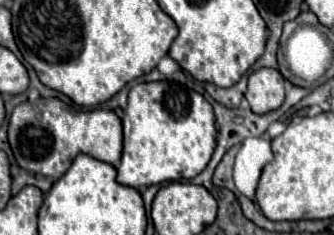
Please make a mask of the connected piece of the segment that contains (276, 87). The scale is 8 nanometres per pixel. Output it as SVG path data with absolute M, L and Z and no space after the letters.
M260 68L248 76L246 100L252 112L266 114L284 102L284 78L276 68Z

